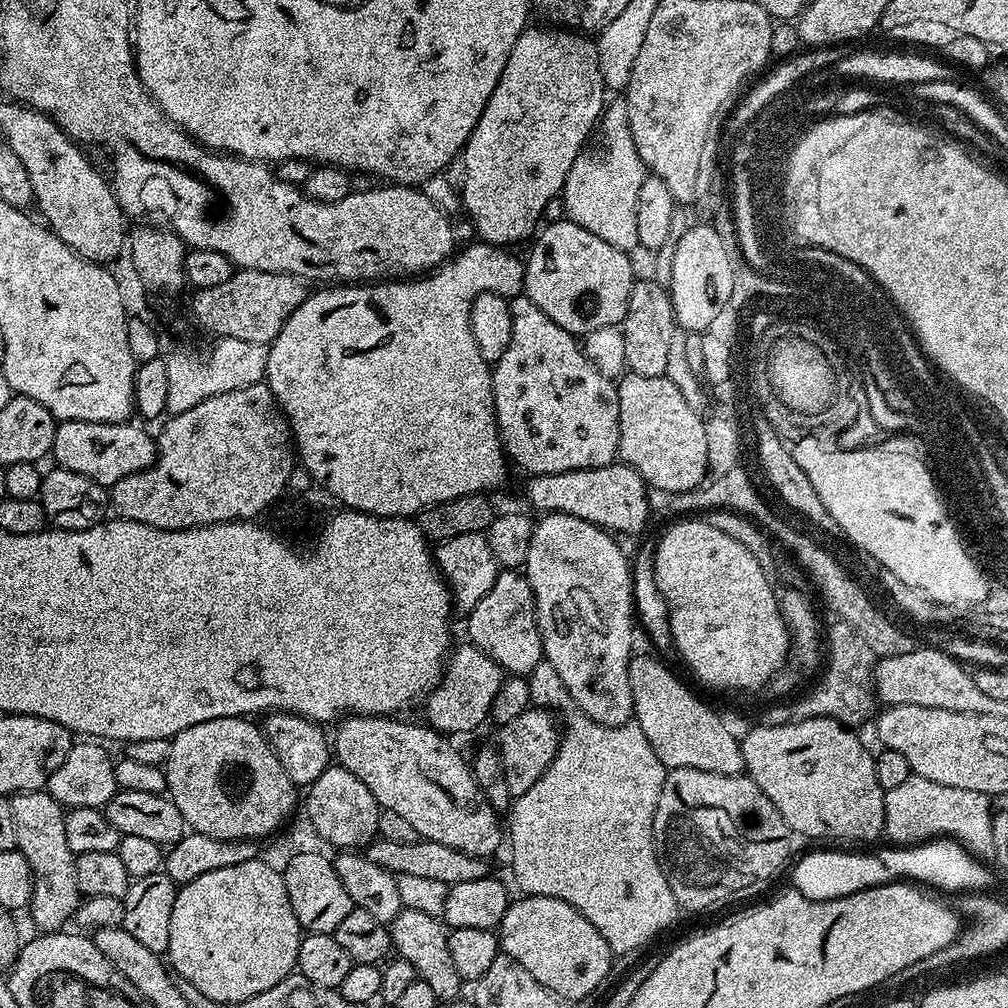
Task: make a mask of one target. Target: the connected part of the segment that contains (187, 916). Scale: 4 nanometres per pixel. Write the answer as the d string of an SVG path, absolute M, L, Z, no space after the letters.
M257 858L250 862L242 862L239 868L223 868L222 870L210 870L208 876L194 878L192 884L183 885L182 890L176 894L176 908L170 914L170 946L166 953L166 960L169 965L174 966L176 976L192 980L194 986L202 990L214 1002L246 1002L249 996L262 994L264 988L278 986L280 980L285 980L290 974L290 966L296 962L296 945L298 943L298 925L294 918L294 910L288 907L288 895L286 886L282 883L279 875L272 876L268 868L264 868L263 859Z

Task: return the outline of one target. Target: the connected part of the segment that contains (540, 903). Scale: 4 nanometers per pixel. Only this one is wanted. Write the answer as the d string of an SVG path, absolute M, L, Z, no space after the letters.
M521 895L519 899L513 899L509 903L500 923L498 939L501 953L514 958L518 966L523 966L532 977L538 978L538 982L542 982L546 990L559 996L561 1001L586 999L607 978L608 971L612 968L614 954L606 938L602 938L602 934L598 934L598 930L594 930L594 926L590 926L590 922L586 922L586 918L578 914L578 910L574 910L574 906L558 898Z

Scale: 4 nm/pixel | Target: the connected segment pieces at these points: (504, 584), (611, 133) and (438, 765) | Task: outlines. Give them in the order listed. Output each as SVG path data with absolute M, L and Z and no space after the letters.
M502 570L498 573L494 586L490 586L490 594L486 594L486 598L482 598L482 602L478 602L478 606L474 606L474 610L467 613L466 620L468 620L467 639L476 648L481 648L499 668L504 669L505 673L528 677L534 666L538 666L538 662L545 659L539 624L536 621L534 590L531 589L523 571Z
M609 103L598 121L601 148L585 150L570 166L562 193L563 211L582 230L598 234L618 250L631 253L638 245L638 194L646 169L628 125L628 105Z
M349 714L335 725L336 737L333 735L330 740L331 747L334 749L334 760L337 765L346 770L350 770L350 774L354 774L354 778L361 780L366 785L366 790L370 790L370 794L374 794L374 798L380 803L381 809L385 812L393 812L399 814L401 818L406 818L406 822L410 822L410 826L414 826L417 837L421 840L429 840L430 842L442 843L450 846L454 850L464 851L469 856L478 856L488 858L491 852L496 852L500 848L500 836L502 840L502 820L495 810L488 805L488 800L480 793L476 787L476 780L472 776L472 770L467 759L464 760L456 753L456 748L451 744L447 735L441 734L434 728L420 724L407 724L406 721L400 720L404 718L393 718L392 716L358 716Z

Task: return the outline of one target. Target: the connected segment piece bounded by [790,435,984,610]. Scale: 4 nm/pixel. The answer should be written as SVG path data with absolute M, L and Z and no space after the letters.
M817 435L803 436L790 449L798 466L809 476L817 501L824 504L845 537L869 552L883 571L892 571L907 586L917 587L934 602L972 609L971 601L984 595L984 582L957 544L924 468L908 456L872 452L868 446L847 452L824 444L827 443Z

